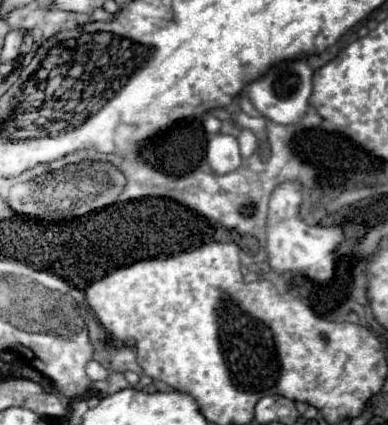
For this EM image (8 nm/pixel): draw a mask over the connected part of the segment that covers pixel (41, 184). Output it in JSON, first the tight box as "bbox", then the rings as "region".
{"bbox":[5,160,127,222],"region":[[[83,160],[77,164],[67,164],[59,170],[49,170],[33,180],[13,184],[11,194],[9,194],[9,198],[5,198],[5,202],[19,216],[27,216],[33,220],[43,220],[43,222],[73,220],[73,218],[79,218],[89,212],[115,204],[125,188],[125,184],[127,184],[125,174],[121,170],[117,170],[113,164]]]}

